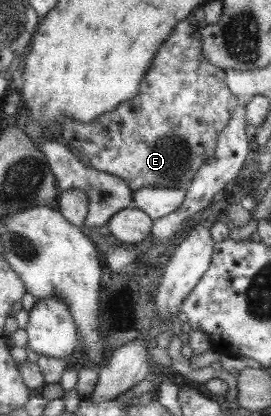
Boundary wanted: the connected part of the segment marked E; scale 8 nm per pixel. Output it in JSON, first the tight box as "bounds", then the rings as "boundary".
{"bounds":[61,19,237,191],"boundary":[[[181,19],[157,49],[152,67],[141,79],[136,96],[123,101],[116,109],[102,113],[90,123],[63,119],[61,138],[73,150],[89,159],[92,167],[121,177],[132,191],[142,187],[179,187],[185,189],[195,177],[199,165],[214,151],[217,135],[228,123],[237,98],[226,87],[222,69],[210,65],[202,56],[198,26]]]}

